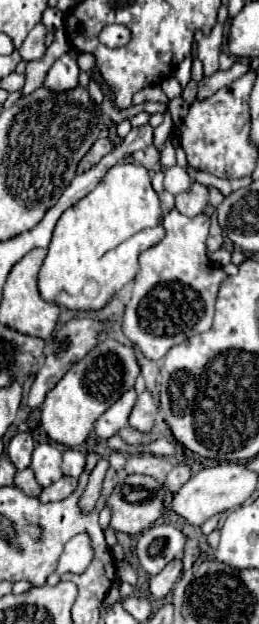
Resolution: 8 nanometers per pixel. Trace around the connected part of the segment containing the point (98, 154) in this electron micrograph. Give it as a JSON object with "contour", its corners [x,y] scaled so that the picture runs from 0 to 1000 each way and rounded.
{"contour":[[[382,221],[359,234],[351,234],[351,240],[320,250],[320,256],[305,260],[305,269],[297,269],[297,279],[313,279],[313,276],[328,276],[328,272],[344,272],[351,266],[367,266],[405,247],[421,247],[436,240],[436,231],[429,231],[429,224],[421,221]]]}

